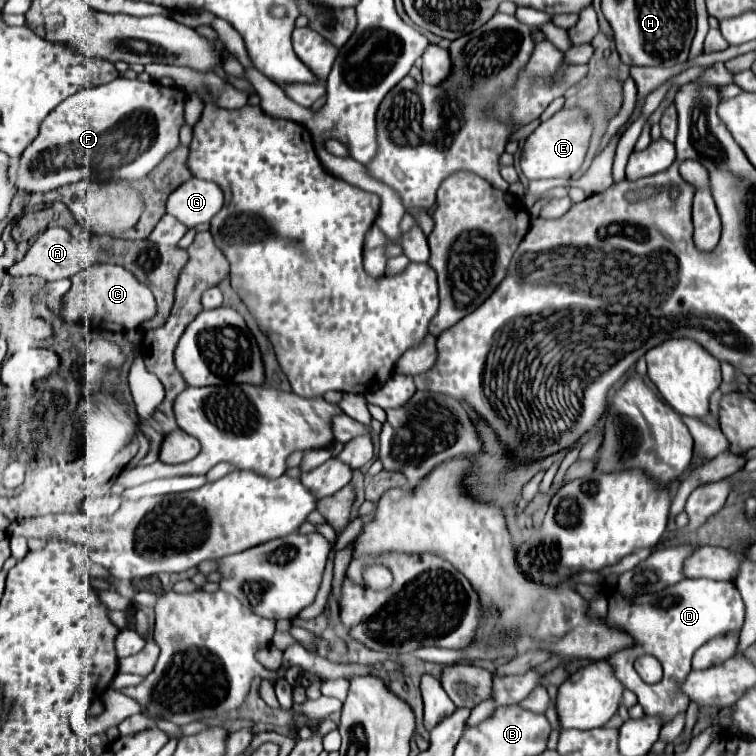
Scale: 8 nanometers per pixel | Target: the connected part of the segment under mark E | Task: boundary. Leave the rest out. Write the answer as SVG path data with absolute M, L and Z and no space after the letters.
M576 107L570 109L560 109L556 115L552 115L548 121L540 123L540 127L536 131L532 131L522 147L520 153L520 169L524 173L526 179L570 179L582 165L588 143L590 143L590 135L592 135L592 125L586 121L584 113Z

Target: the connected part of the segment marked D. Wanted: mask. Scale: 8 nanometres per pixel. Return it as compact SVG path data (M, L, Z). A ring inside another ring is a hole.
M682 579L680 583L662 589L660 593L642 595L636 599L622 599L616 595L616 589L608 593L608 625L626 629L636 641L636 647L618 651L606 661L614 667L616 677L638 697L646 715L660 717L662 725L670 723L676 715L686 713L688 699L682 697L676 689L690 673L690 661L696 649L708 643L714 637L740 633L746 617L746 607L742 603L740 591L734 581L712 581L712 579ZM642 655L654 655L662 669L664 677L660 683L648 685L640 679L634 669L634 661Z

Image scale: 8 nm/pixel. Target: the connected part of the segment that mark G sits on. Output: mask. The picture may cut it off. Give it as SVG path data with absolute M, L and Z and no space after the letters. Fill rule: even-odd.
M192 177L168 197L166 211L186 227L196 227L200 223L210 223L222 205L224 193L216 183Z

